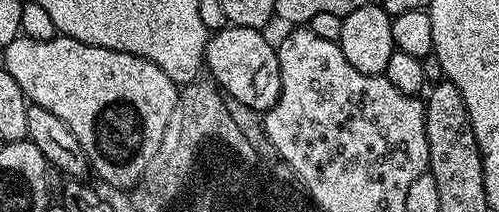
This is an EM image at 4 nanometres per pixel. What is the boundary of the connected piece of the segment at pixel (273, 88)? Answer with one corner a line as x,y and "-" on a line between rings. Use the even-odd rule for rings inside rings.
227,24
224,29
215,30
209,35
204,59
205,69
208,74
210,70
211,76
215,78
213,81
220,87
222,93
257,112
265,112
273,108
280,96
280,88
282,87
278,51
275,43
273,41
270,43
264,35
262,30

